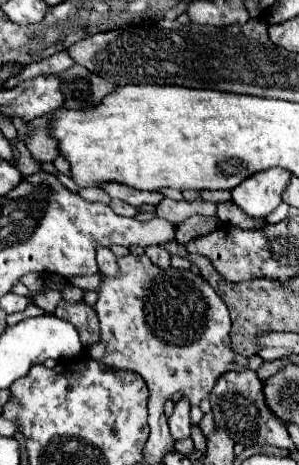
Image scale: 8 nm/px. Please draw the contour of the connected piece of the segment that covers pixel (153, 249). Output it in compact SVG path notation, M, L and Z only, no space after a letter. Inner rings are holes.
M151 245L151 247L145 249L145 253L149 255L149 259L151 259L157 267L167 269L167 267L171 265L171 253L169 253L165 247L161 247L161 245Z

